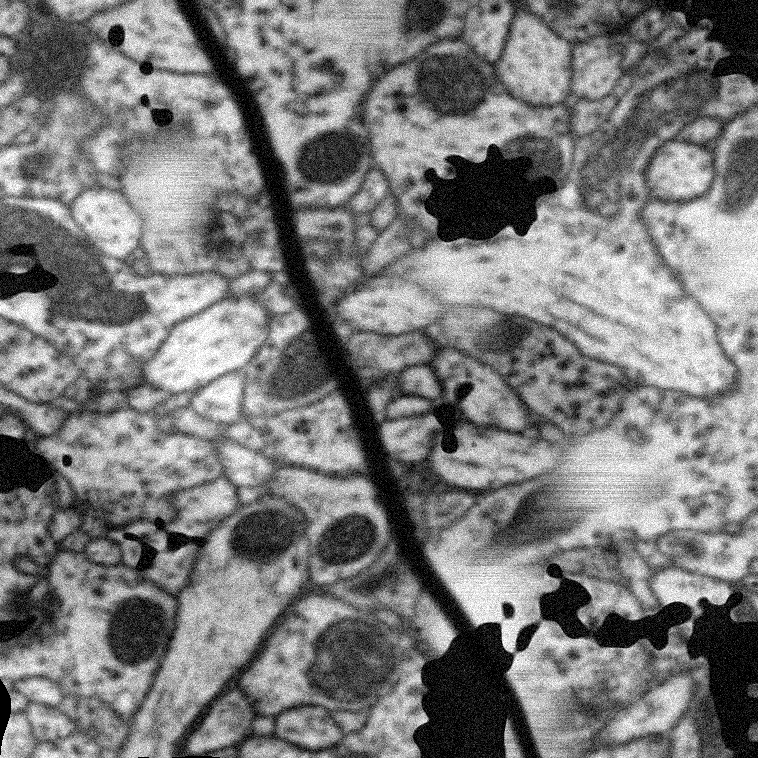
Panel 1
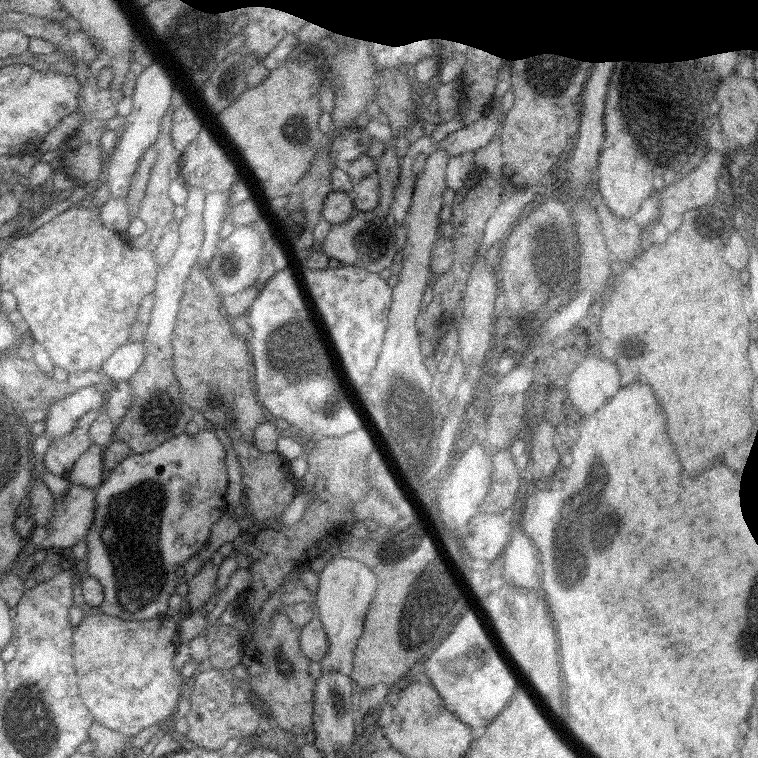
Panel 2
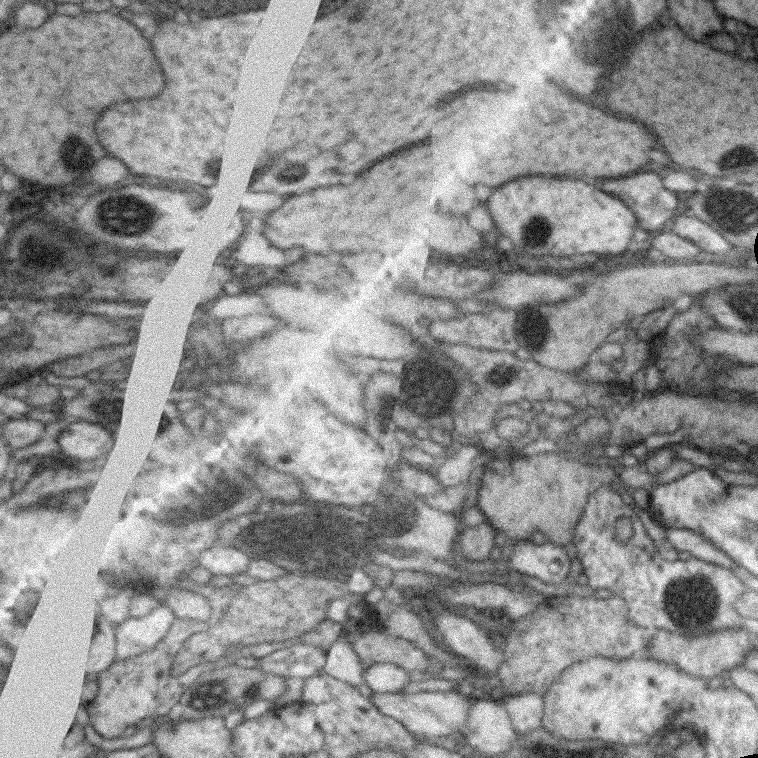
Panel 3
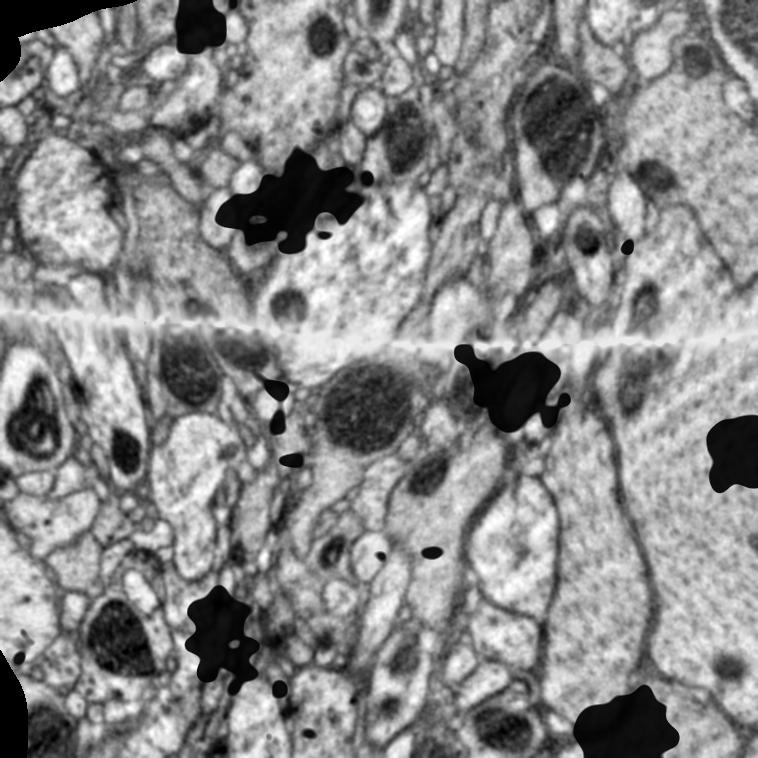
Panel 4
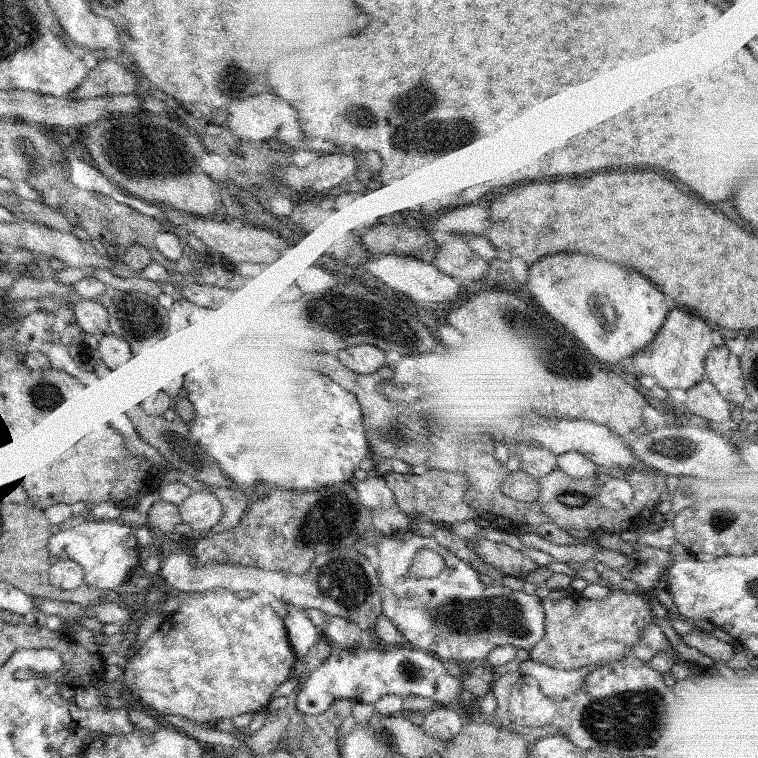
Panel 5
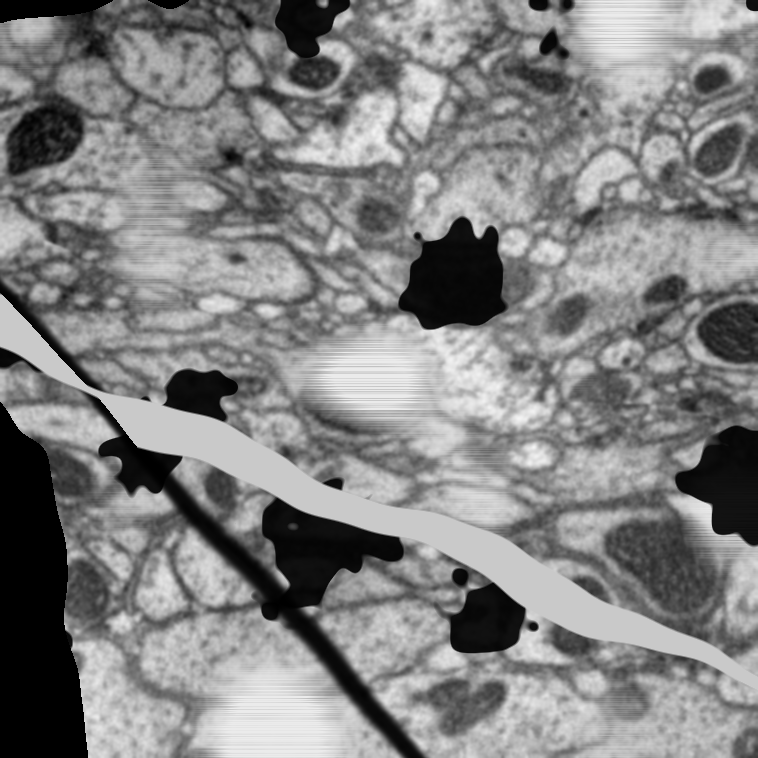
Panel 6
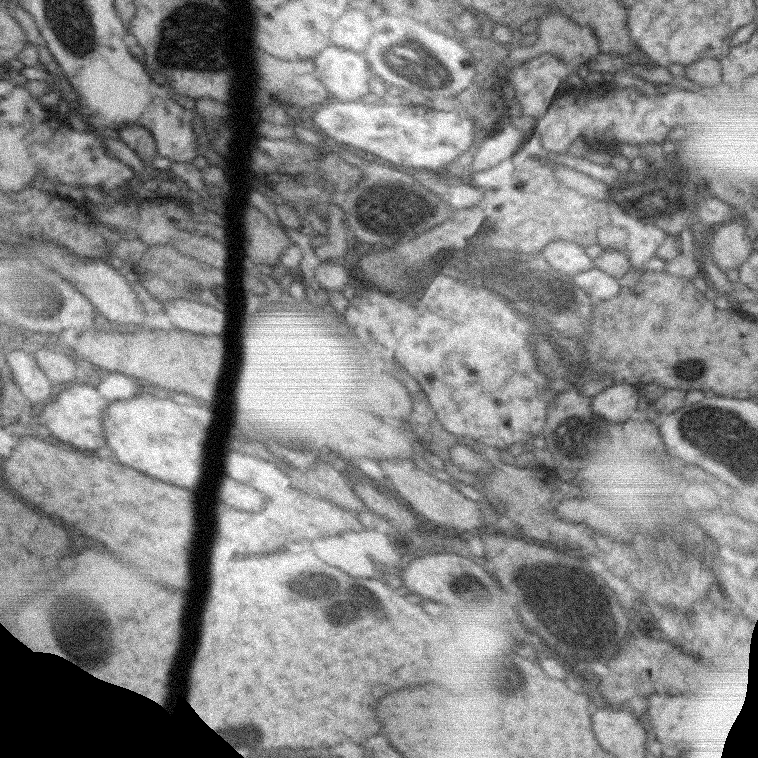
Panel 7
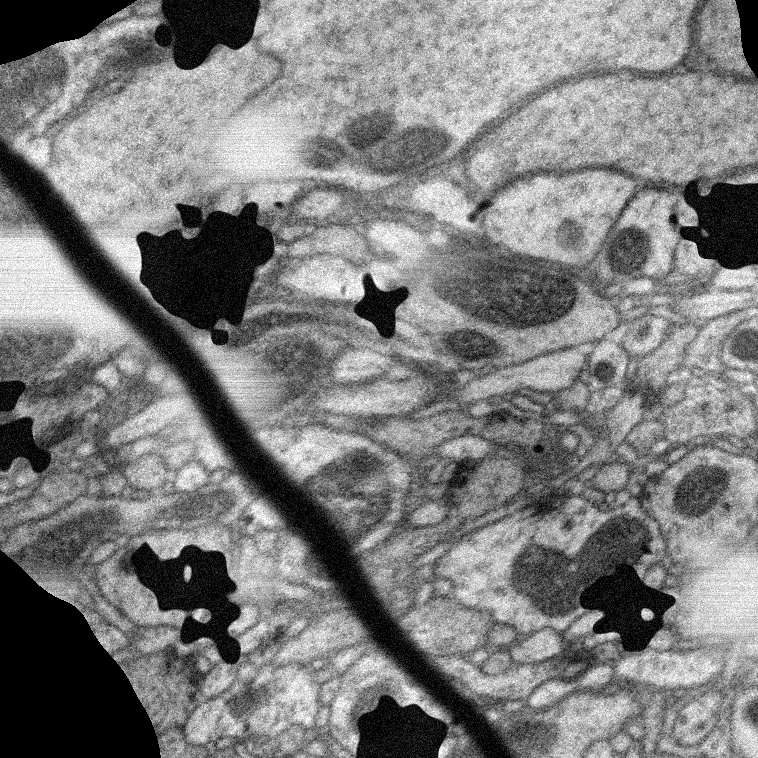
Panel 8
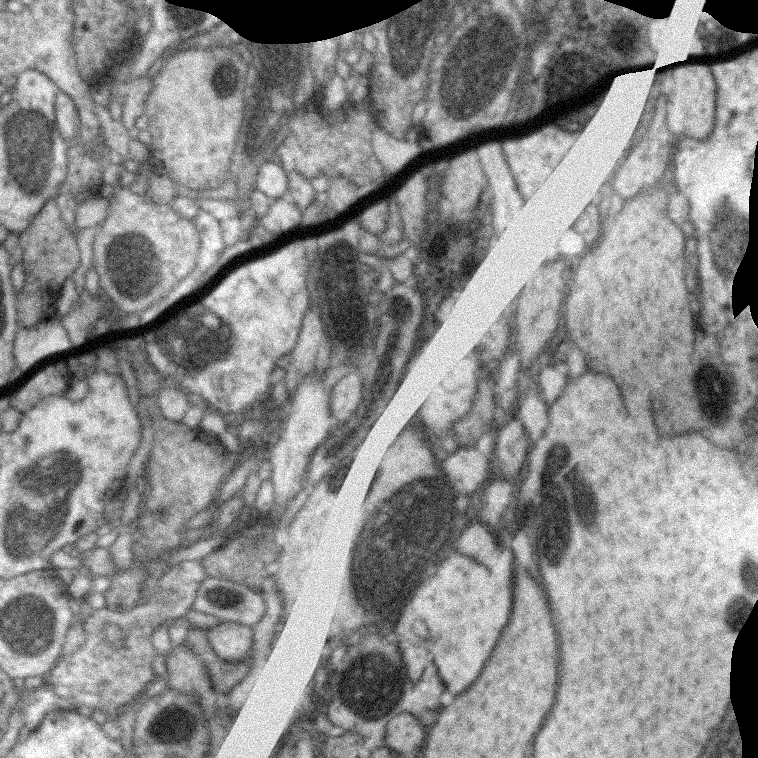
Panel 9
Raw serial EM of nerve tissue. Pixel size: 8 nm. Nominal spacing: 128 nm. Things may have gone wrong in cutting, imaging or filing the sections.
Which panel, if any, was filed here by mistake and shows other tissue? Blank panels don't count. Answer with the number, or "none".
1

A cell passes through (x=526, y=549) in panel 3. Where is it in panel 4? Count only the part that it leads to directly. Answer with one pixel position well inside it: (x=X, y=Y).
(x=162, y=536)

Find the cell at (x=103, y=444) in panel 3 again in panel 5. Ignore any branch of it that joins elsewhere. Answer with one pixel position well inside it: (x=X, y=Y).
(x=114, y=351)

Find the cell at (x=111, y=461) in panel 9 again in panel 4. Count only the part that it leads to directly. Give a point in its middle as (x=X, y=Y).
(x=183, y=479)

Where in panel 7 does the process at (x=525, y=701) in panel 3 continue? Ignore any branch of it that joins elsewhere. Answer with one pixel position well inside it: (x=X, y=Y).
(x=350, y=30)

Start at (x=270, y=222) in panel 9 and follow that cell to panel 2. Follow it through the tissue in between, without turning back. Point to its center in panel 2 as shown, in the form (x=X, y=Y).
(x=365, y=241)

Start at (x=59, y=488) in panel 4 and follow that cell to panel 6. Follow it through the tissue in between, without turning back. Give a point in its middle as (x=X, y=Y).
(x=273, y=127)

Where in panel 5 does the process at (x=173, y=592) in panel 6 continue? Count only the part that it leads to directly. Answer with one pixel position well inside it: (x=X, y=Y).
(x=678, y=357)

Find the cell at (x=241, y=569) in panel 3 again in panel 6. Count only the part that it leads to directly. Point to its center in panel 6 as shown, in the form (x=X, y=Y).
(x=543, y=252)

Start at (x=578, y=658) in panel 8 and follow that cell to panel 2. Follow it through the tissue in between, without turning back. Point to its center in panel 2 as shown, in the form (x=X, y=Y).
(x=61, y=455)

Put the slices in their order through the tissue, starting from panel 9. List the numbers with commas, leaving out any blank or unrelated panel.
9, 8, 2, 5, 4, 7, 6, 3

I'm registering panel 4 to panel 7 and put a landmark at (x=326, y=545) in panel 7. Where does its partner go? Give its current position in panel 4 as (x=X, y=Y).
(x=596, y=362)

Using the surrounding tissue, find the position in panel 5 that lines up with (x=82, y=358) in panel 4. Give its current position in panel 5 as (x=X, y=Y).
(x=343, y=687)

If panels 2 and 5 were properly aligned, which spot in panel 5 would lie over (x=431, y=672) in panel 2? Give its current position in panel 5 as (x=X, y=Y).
(x=609, y=347)

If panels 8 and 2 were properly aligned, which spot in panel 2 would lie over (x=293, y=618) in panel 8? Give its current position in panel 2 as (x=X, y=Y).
(x=191, y=216)

